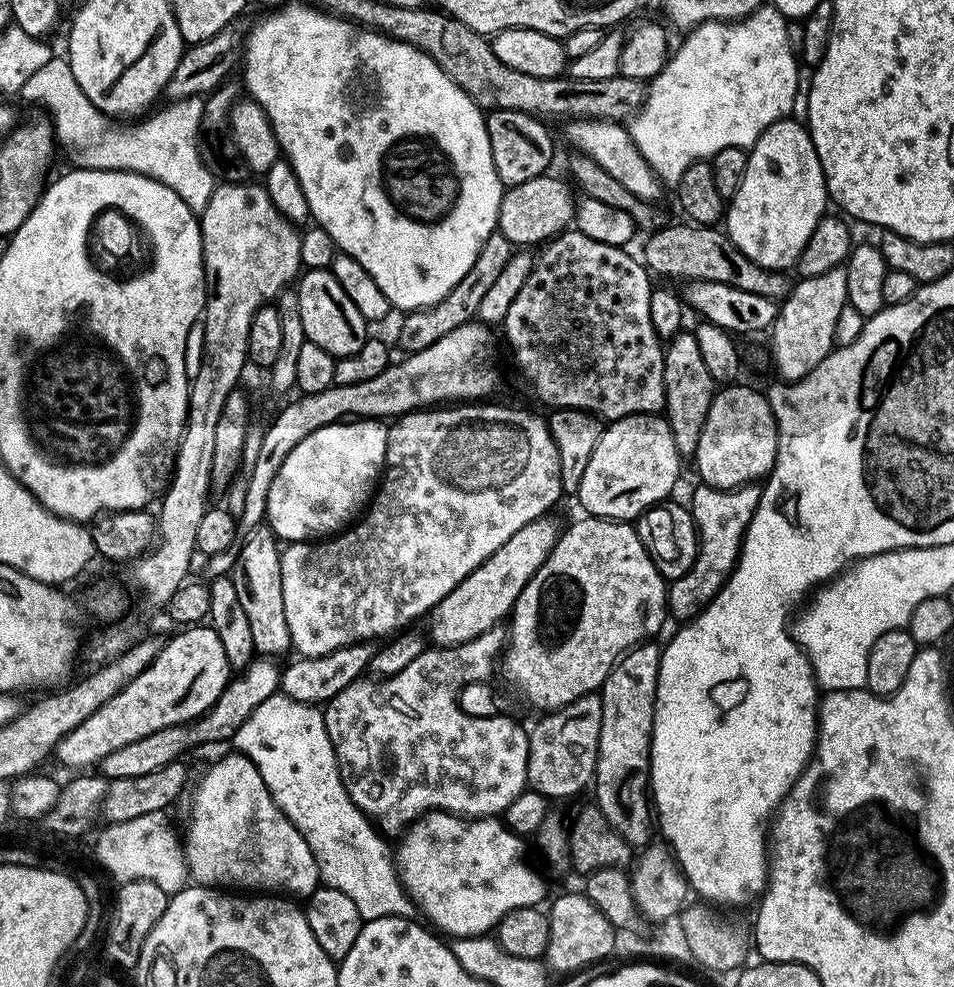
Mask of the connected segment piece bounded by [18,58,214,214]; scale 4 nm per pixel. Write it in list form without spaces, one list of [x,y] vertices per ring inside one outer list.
[[[53,58],[46,62],[46,66],[42,66],[42,70],[34,70],[34,74],[30,74],[30,78],[26,78],[20,87],[18,96],[19,99],[33,100],[36,104],[49,104],[52,107],[50,120],[54,125],[55,139],[59,147],[61,144],[68,148],[76,168],[137,172],[149,176],[174,190],[174,194],[186,202],[193,214],[203,212],[206,202],[210,202],[214,177],[200,159],[198,143],[200,119],[206,114],[205,101],[201,97],[191,96],[185,100],[165,103],[165,108],[157,107],[151,114],[145,115],[137,128],[107,128],[104,125],[104,113],[92,105],[86,94],[82,94],[64,58]]]

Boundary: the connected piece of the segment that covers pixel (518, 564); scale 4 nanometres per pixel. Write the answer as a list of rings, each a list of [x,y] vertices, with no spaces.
[[[552,514],[532,520],[518,534],[514,534],[496,551],[485,564],[479,564],[442,602],[438,602],[430,613],[432,620],[431,643],[438,648],[453,648],[459,644],[486,634],[486,630],[497,627],[500,619],[507,617],[516,604],[518,594],[526,590],[534,574],[546,562],[558,539],[558,527]]]

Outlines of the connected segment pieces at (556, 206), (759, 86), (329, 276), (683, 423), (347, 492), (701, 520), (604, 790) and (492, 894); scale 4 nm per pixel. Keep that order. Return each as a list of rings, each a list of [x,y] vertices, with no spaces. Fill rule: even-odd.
[[[545,174],[538,178],[530,178],[530,182],[511,185],[500,200],[496,219],[498,231],[514,246],[520,244],[540,246],[559,236],[574,220],[573,189],[565,184],[555,180],[552,174]]]
[[[761,6],[756,11],[745,16],[743,20],[708,20],[704,24],[698,25],[697,28],[691,29],[687,33],[688,36],[684,40],[684,45],[680,49],[673,51],[669,55],[668,63],[658,75],[652,77],[646,88],[644,104],[640,107],[640,111],[630,120],[630,135],[634,143],[638,146],[638,150],[642,154],[642,158],[652,168],[656,179],[661,185],[674,186],[682,178],[682,174],[686,174],[686,166],[690,166],[699,160],[711,161],[712,157],[718,154],[718,150],[726,150],[727,148],[751,149],[756,139],[765,132],[774,121],[787,117],[788,112],[796,104],[796,91],[800,88],[800,72],[796,69],[797,53],[794,51],[794,45],[790,42],[788,33],[790,31],[789,21],[781,14],[778,9],[771,6]]]
[[[313,268],[305,271],[299,277],[299,284],[300,288],[297,287],[295,293],[306,339],[322,346],[322,350],[337,358],[354,354],[354,350],[362,350],[366,339],[366,321],[362,314],[358,314],[358,308],[350,302],[350,298],[346,298],[346,292],[342,286],[338,286],[338,278],[334,278],[331,270]]]
[[[688,330],[677,332],[664,348],[664,408],[668,425],[674,434],[674,446],[680,451],[681,457],[695,457],[698,438],[702,434],[713,395],[714,381],[710,370],[706,370],[706,362],[698,350],[695,335]]]
[[[352,418],[347,422],[327,424],[302,438],[302,442],[286,454],[286,462],[282,462],[280,472],[274,474],[268,491],[266,524],[275,536],[284,542],[328,538],[345,531],[369,507],[384,470],[388,445],[388,428],[380,424],[383,423],[376,418]]]
[[[759,483],[743,484],[740,488],[699,487],[693,490],[692,504],[690,503],[692,521],[696,523],[698,529],[696,561],[686,574],[682,574],[682,578],[671,581],[668,588],[667,611],[670,613],[671,619],[673,616],[674,619],[680,620],[676,622],[687,622],[695,618],[720,593],[720,588],[736,568],[736,562],[740,558],[740,549],[744,547],[744,536],[760,505],[762,488]]]
[[[641,642],[629,648],[617,660],[598,689],[602,702],[602,730],[596,755],[594,789],[603,819],[633,846],[649,843],[648,824],[644,820],[632,821],[624,816],[624,779],[631,772],[640,772],[649,767],[652,754],[652,727],[656,713],[656,691],[660,673],[661,645],[656,642]]]
[[[429,812],[415,821],[403,833],[402,839],[400,852],[398,848],[398,871],[404,890],[422,916],[424,912],[423,919],[445,937],[483,937],[514,909],[531,908],[541,903],[539,900],[544,896],[544,888],[540,884],[532,884],[531,870],[520,861],[521,837],[499,819],[465,818],[454,812]]]

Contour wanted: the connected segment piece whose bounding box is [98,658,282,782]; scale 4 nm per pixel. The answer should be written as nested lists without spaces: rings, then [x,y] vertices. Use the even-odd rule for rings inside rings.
[[[255,658],[239,673],[240,680],[229,679],[224,692],[216,703],[203,716],[186,724],[175,724],[162,730],[154,730],[154,734],[146,734],[146,738],[138,738],[138,742],[130,742],[114,754],[106,754],[98,765],[99,775],[111,782],[118,778],[138,778],[142,774],[150,774],[167,764],[175,764],[181,759],[183,752],[204,744],[207,740],[231,741],[236,731],[242,726],[250,714],[278,692],[282,668],[275,659]]]

